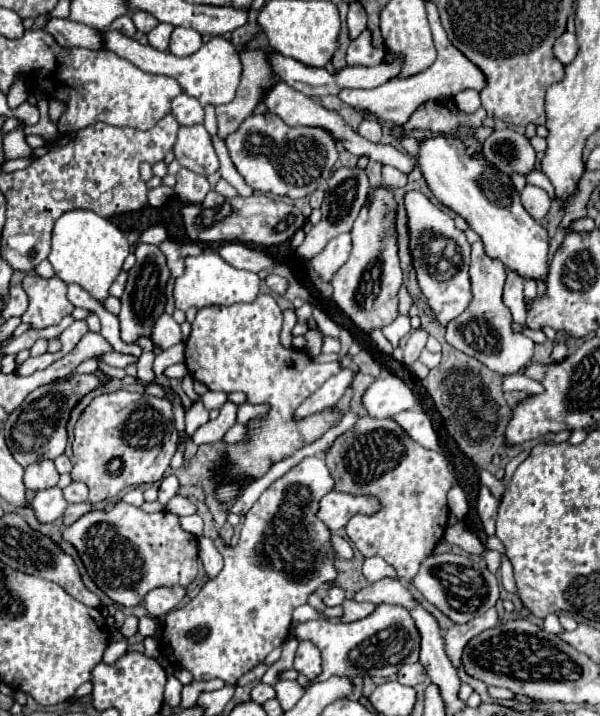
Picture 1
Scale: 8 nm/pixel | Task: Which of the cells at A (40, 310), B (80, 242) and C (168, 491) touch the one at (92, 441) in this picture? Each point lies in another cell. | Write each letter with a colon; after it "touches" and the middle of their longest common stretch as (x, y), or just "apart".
A: apart
B: apart
C: touches (164, 477)

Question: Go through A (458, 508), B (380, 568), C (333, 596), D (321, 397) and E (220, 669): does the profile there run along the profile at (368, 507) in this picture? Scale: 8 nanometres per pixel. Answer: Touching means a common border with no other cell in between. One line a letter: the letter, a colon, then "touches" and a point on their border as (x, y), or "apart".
A: apart
B: apart
C: apart
D: apart
E: touches (318, 507)

